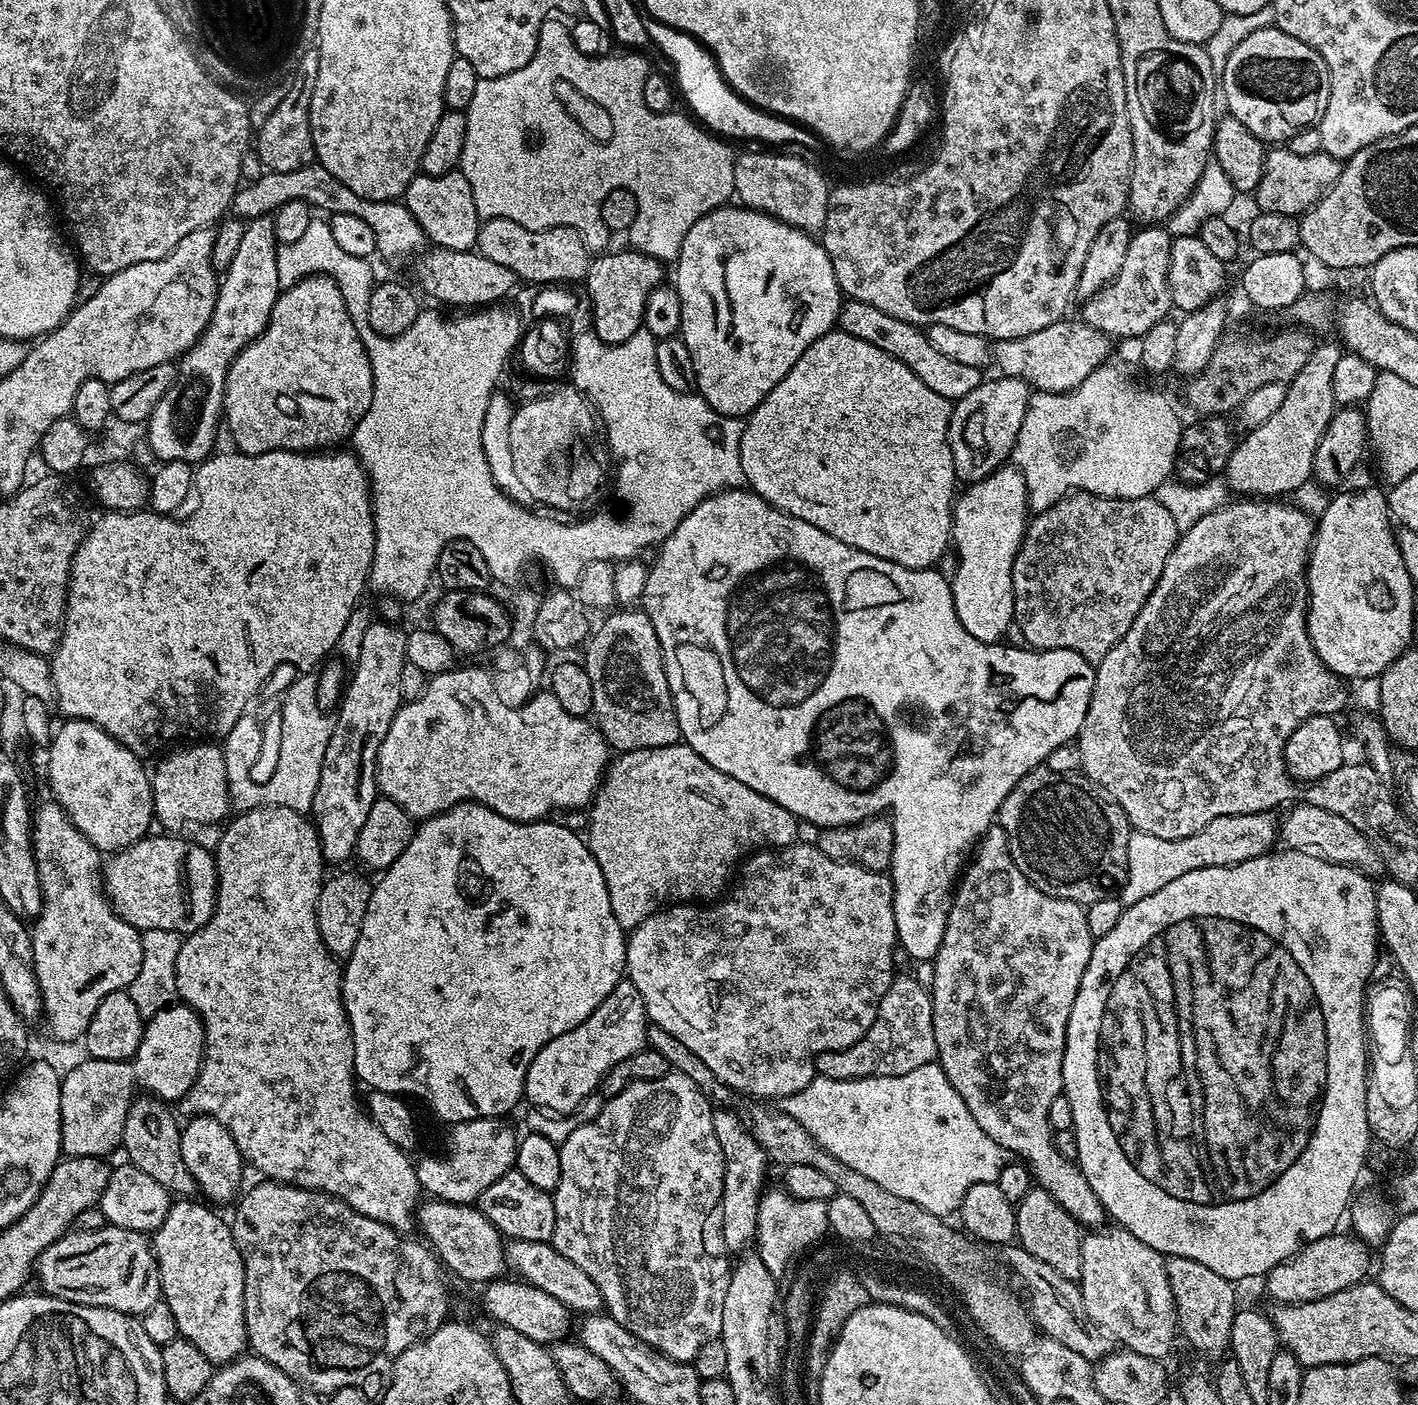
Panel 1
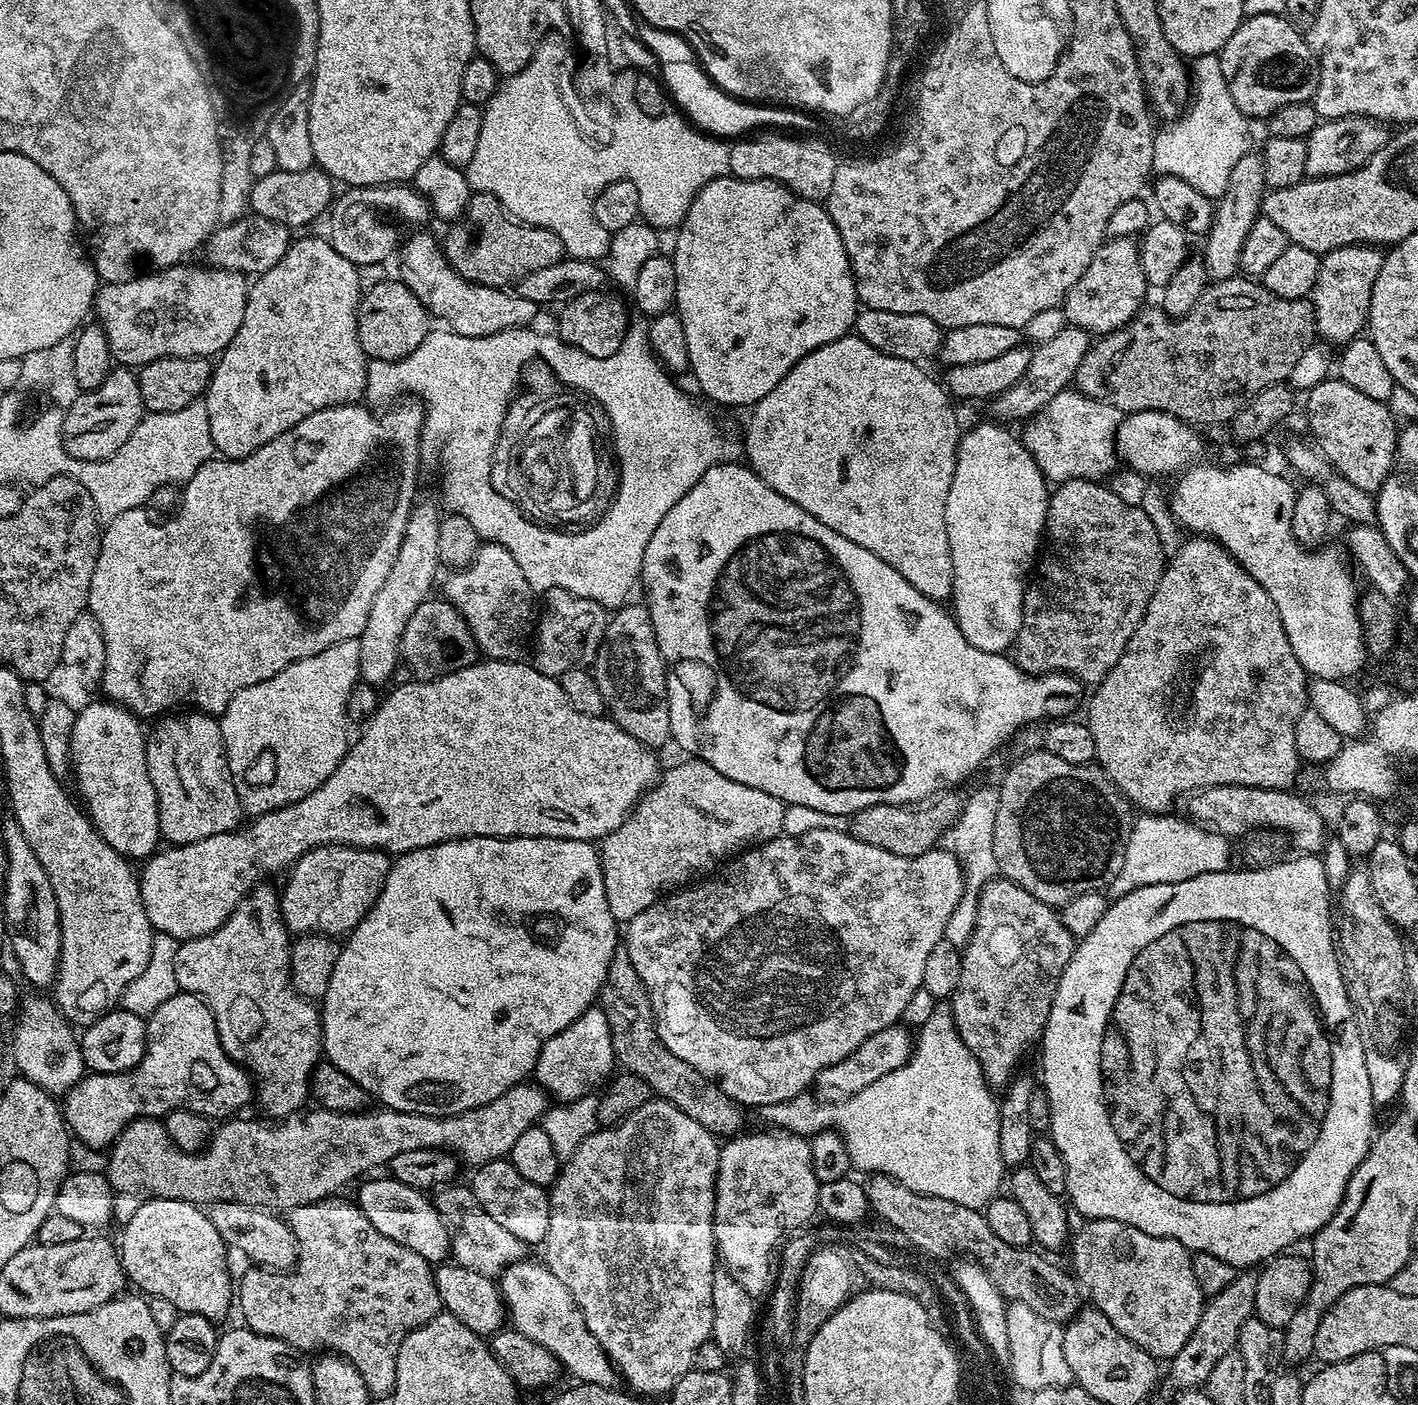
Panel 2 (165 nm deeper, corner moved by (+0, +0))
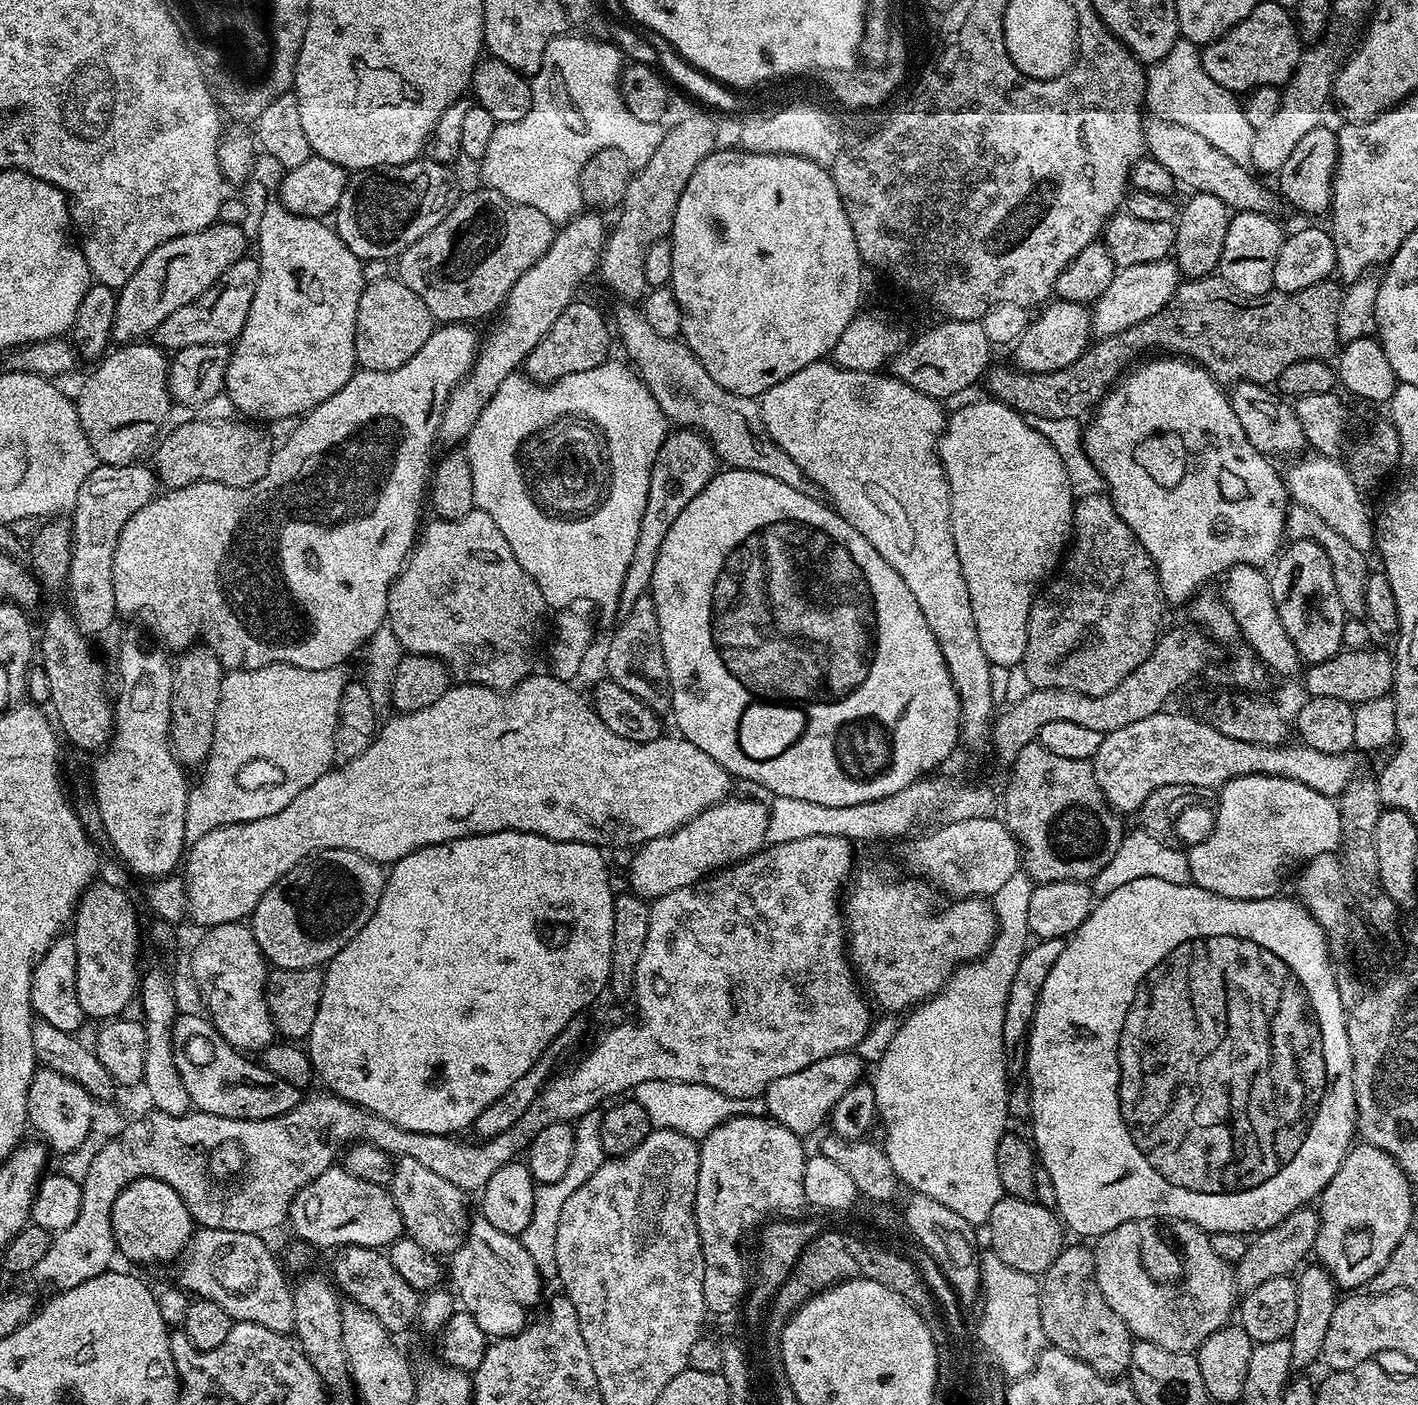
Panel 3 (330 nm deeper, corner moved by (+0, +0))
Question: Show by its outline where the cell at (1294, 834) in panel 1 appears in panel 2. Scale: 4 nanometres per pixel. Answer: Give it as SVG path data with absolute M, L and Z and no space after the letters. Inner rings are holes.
M1237 784L1202 788L1199 792L1193 792L1187 797L1189 812L1187 815L1195 823L1213 828L1215 832L1221 832L1229 838L1237 838L1236 836L1250 831L1251 828L1260 828L1256 830L1285 832L1292 839L1297 853L1323 853L1326 843L1324 820L1302 797L1295 796L1294 793L1295 791L1292 790L1255 788Z

